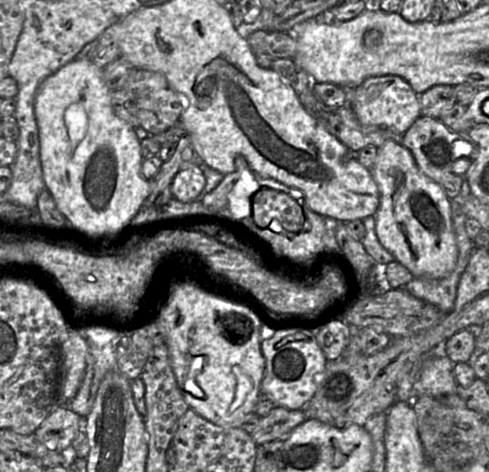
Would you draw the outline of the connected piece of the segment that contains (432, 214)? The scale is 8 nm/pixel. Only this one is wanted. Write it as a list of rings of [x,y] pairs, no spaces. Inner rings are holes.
[[[392,140],[386,141],[381,147],[378,148],[375,164],[370,171],[378,186],[380,194],[380,203],[374,218],[376,224],[376,235],[381,245],[393,255],[395,259],[394,261],[397,261],[405,266],[413,274],[414,278],[440,279],[450,274],[456,266],[458,247],[451,219],[451,201],[447,198],[442,188],[423,174],[423,172],[418,168],[412,153],[407,148]]]

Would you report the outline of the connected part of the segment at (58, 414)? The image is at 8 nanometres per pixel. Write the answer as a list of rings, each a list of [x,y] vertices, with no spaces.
[[[56,406],[35,430],[35,437],[47,448],[65,451],[79,431],[85,431],[86,419],[71,411],[68,406]]]

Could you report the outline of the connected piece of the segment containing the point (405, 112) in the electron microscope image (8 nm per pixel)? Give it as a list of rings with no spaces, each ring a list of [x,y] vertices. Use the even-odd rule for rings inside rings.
[[[396,75],[367,78],[354,88],[350,107],[362,125],[385,126],[398,134],[404,134],[421,116],[419,95],[408,82]]]

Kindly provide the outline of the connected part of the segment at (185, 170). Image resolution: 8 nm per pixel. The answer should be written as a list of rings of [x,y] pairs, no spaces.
[[[185,164],[176,174],[171,184],[174,199],[184,203],[198,199],[206,185],[206,178],[201,166]]]

